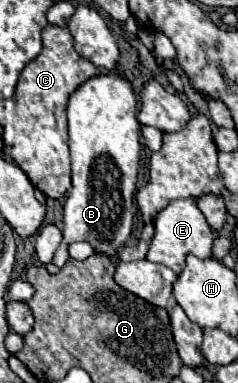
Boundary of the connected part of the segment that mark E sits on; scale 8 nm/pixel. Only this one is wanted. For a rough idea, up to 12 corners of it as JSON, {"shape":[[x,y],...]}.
{"shape":[[194,198],[154,220],[146,258],[176,274],[186,254],[210,258],[214,230]]}

